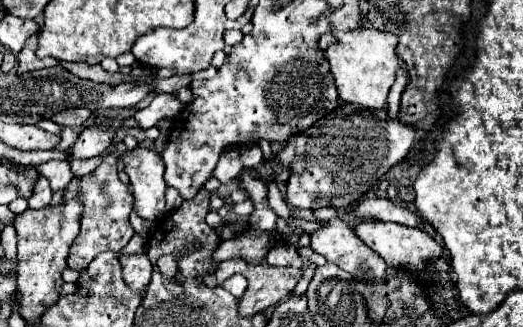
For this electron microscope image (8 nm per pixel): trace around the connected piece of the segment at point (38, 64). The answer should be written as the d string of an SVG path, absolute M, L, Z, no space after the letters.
M31 35L27 41L25 41L25 47L17 53L17 73L27 73L27 71L35 71L35 69L43 69L43 67L51 67L51 65L57 65L57 59L53 57L45 57L45 59L39 59L35 55L35 49L37 49L37 35Z

